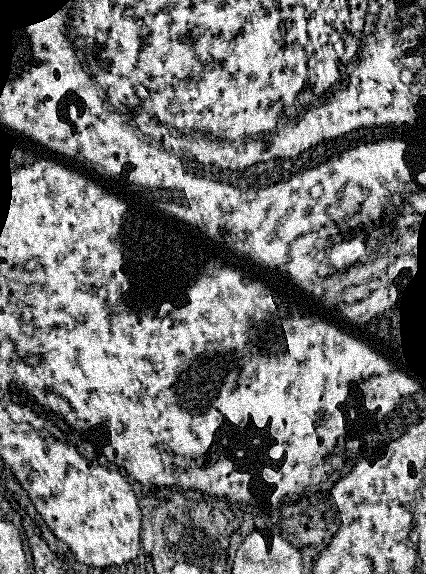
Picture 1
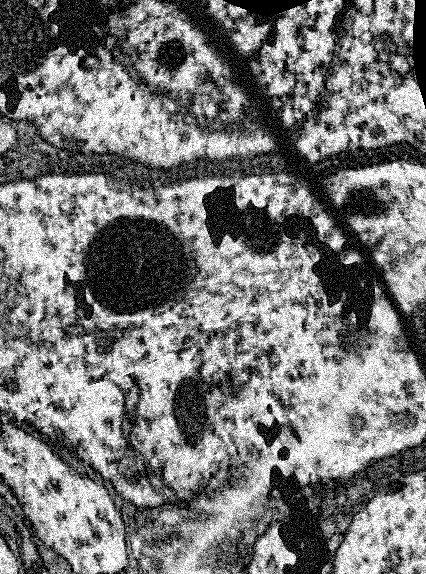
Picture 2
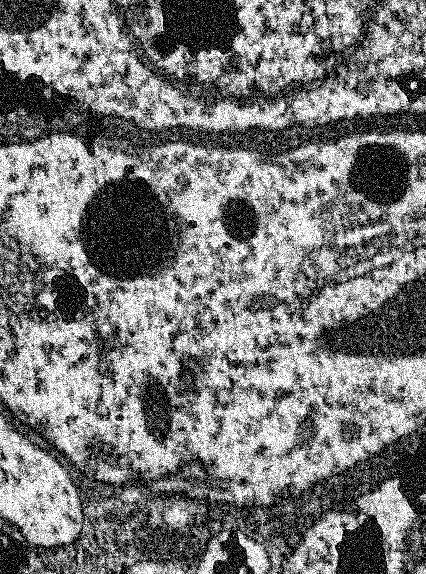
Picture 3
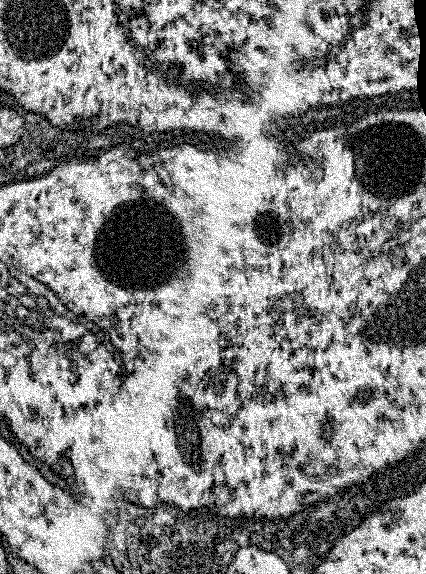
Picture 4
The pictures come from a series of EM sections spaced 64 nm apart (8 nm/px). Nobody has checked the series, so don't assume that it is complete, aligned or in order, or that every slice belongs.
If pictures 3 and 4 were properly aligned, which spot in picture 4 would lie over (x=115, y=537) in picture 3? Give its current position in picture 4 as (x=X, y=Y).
(x=149, y=556)

